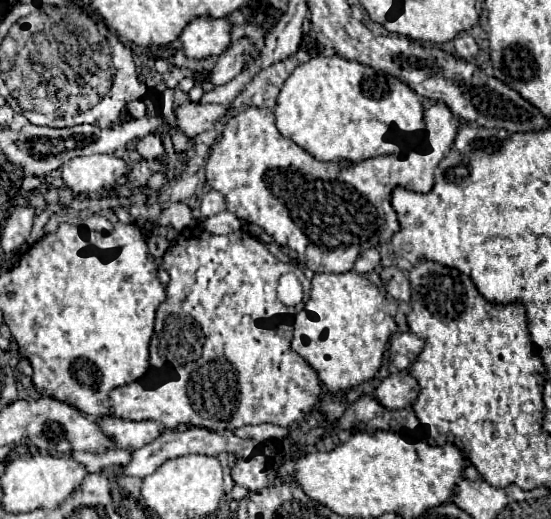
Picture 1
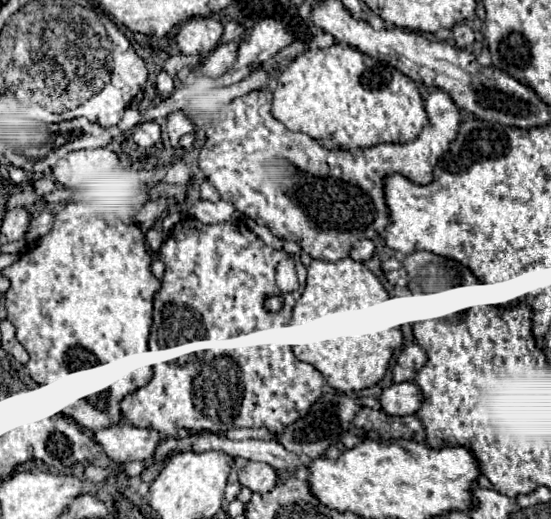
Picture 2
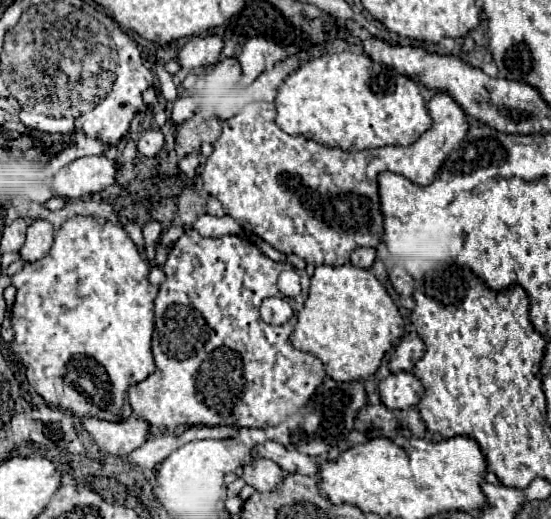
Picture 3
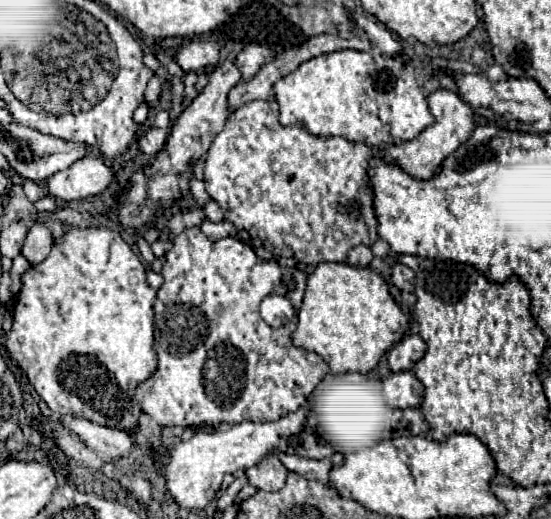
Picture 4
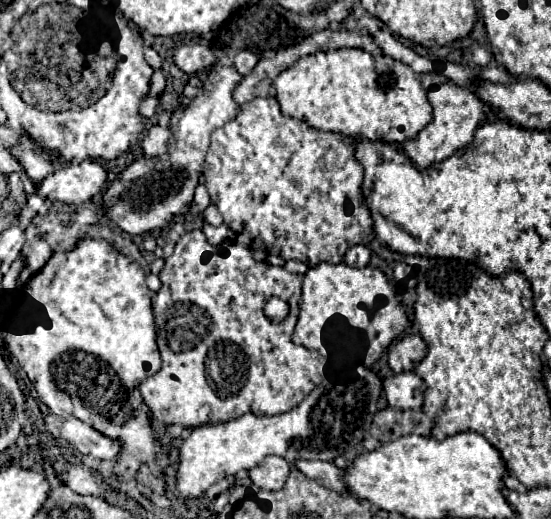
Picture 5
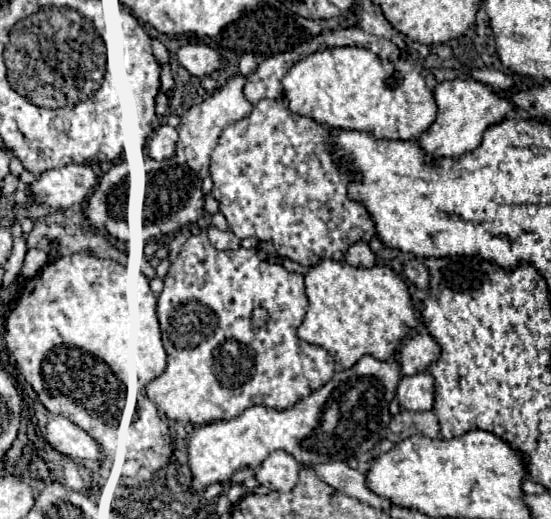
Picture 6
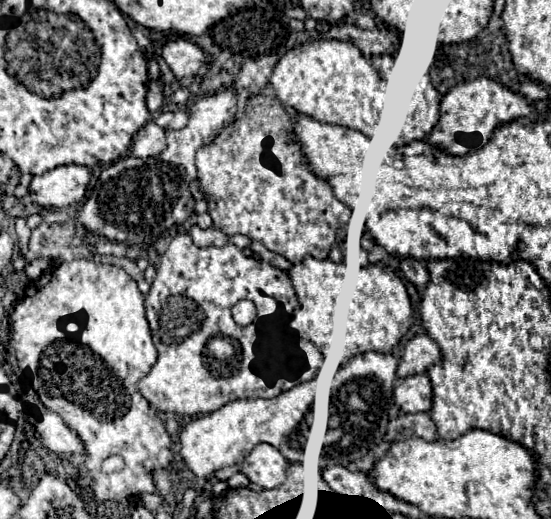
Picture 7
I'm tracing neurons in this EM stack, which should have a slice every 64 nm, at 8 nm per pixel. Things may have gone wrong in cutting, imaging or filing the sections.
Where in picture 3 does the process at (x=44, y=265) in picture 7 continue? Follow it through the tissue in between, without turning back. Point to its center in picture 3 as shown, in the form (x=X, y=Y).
(x=40, y=236)

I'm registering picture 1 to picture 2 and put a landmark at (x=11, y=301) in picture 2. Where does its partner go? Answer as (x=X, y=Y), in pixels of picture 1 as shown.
(x=14, y=310)

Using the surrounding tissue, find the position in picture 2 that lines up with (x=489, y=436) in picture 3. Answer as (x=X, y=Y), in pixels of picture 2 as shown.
(x=491, y=443)

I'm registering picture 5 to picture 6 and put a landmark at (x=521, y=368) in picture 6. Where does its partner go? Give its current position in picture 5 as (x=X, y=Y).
(x=510, y=368)

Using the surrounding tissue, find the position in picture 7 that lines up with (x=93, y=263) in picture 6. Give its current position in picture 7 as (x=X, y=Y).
(x=93, y=261)

